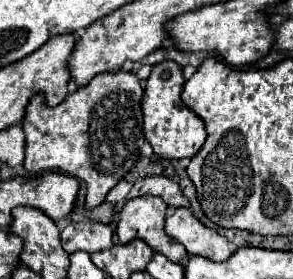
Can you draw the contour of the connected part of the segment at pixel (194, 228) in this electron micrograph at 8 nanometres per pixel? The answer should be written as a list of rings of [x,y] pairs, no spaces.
[[[178,207],[176,213],[166,219],[166,233],[180,241],[190,255],[202,255],[212,261],[226,261],[232,255],[228,239],[204,227],[188,207]]]

